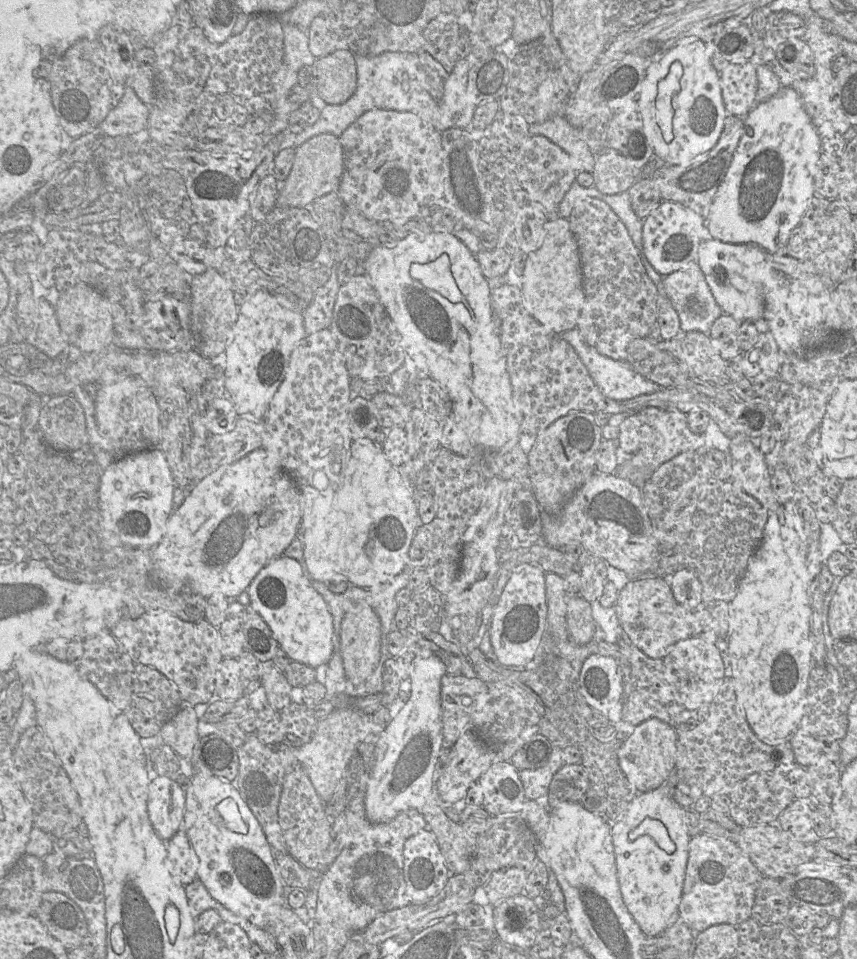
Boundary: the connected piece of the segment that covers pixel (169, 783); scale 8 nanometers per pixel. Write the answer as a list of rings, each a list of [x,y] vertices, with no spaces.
[[[158,775],[149,783],[147,801],[149,819],[163,841],[169,841],[180,830],[185,801],[185,788],[175,780]]]

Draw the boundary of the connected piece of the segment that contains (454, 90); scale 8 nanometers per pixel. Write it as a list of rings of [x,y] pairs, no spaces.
[[[391,51],[371,57],[355,55],[355,61],[356,90],[342,104],[326,104],[315,90],[315,78],[313,77],[310,102],[320,111],[320,116],[315,123],[306,125],[301,132],[296,134],[295,147],[321,133],[330,133],[339,137],[363,113],[376,108],[412,112],[441,131],[449,128],[470,127],[476,102],[468,86],[470,64],[466,58],[459,58],[452,72],[444,79],[444,93],[440,101],[434,100],[428,92],[426,76],[417,53]]]

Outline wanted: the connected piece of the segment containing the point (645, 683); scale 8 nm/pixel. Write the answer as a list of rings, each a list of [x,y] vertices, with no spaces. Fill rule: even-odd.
[[[622,634],[622,640],[629,648],[629,678],[622,692],[622,724],[637,726],[650,718],[657,718],[672,727],[681,724],[681,714],[686,708],[675,699],[674,691],[664,676],[662,660],[646,656],[625,634]]]

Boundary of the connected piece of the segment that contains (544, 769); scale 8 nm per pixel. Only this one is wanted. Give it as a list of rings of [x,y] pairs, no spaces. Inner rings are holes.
[[[553,746],[548,762],[537,769],[519,771],[527,800],[543,800],[548,796],[551,781],[556,772],[564,765],[563,749]]]

